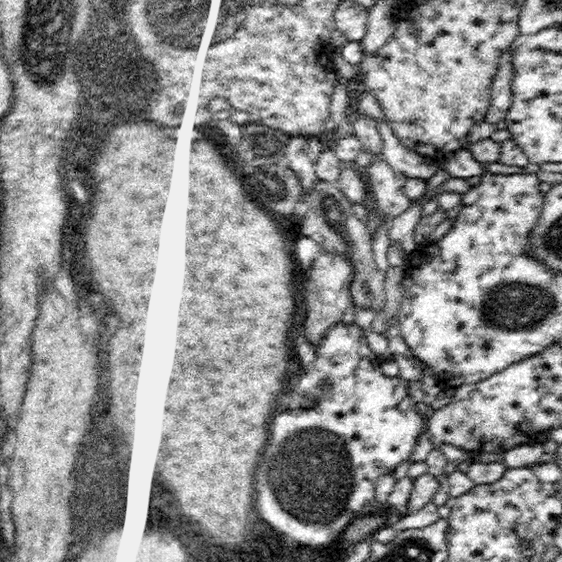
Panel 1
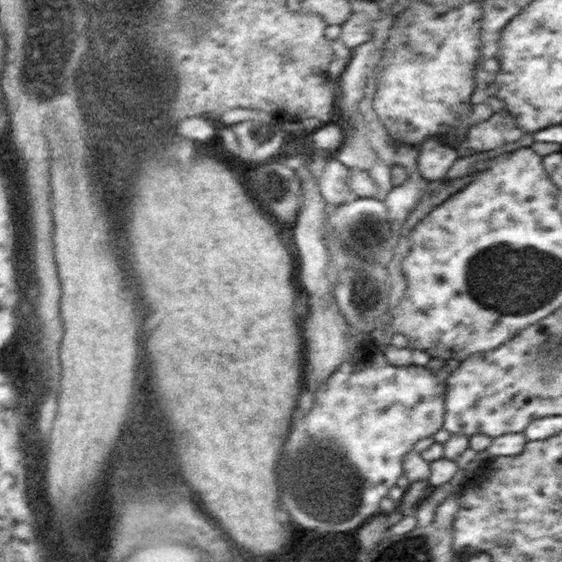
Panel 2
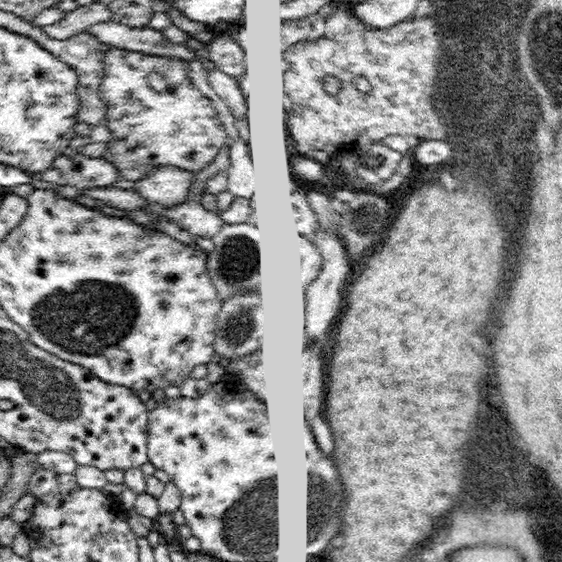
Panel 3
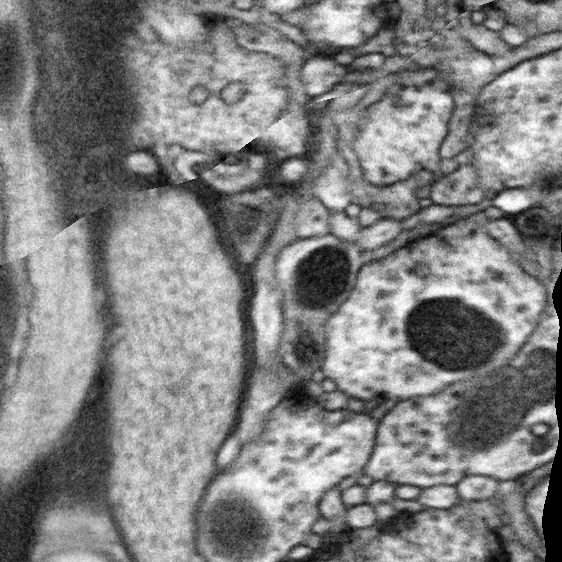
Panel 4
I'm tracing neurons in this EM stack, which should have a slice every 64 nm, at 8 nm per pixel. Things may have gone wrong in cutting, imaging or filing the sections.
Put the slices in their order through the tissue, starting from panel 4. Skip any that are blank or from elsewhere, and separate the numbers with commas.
4, 3, 2, 1

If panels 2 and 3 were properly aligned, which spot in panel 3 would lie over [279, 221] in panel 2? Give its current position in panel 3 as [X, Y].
[364, 251]

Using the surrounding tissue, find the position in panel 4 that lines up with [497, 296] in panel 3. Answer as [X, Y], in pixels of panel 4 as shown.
[104, 291]

